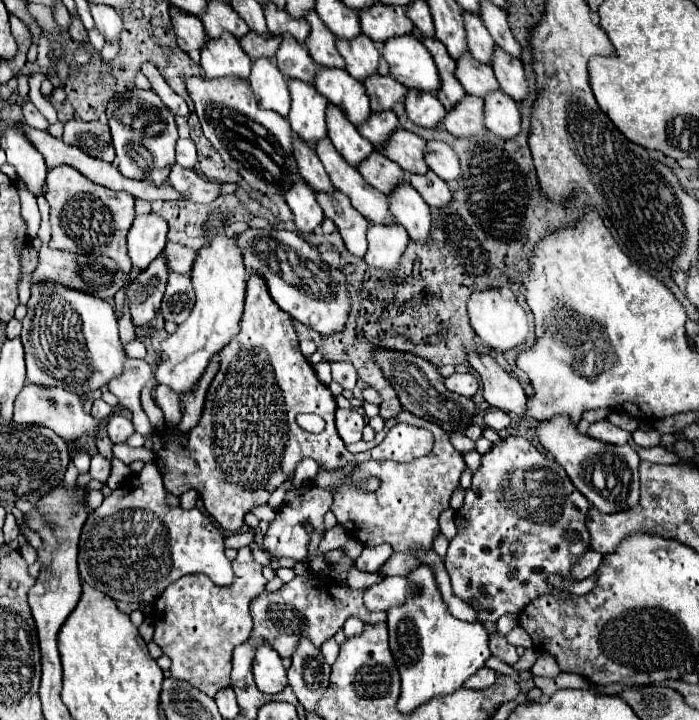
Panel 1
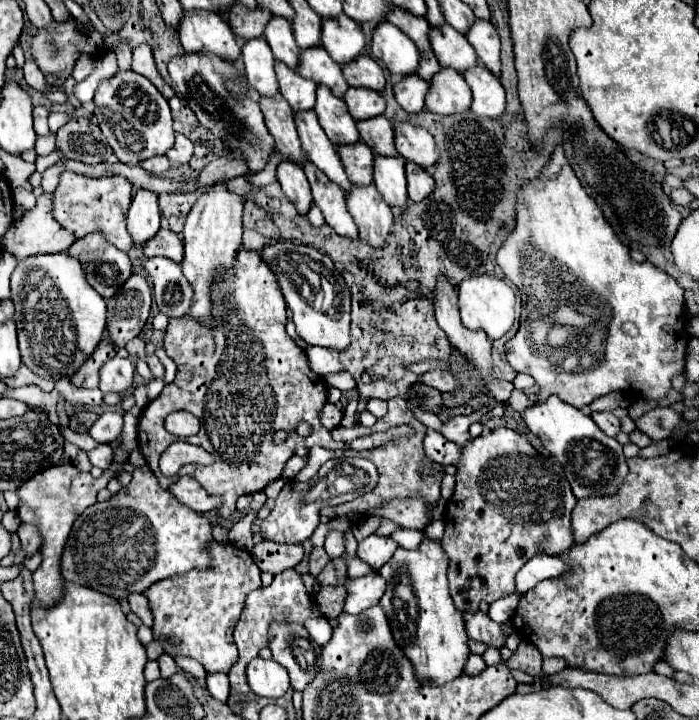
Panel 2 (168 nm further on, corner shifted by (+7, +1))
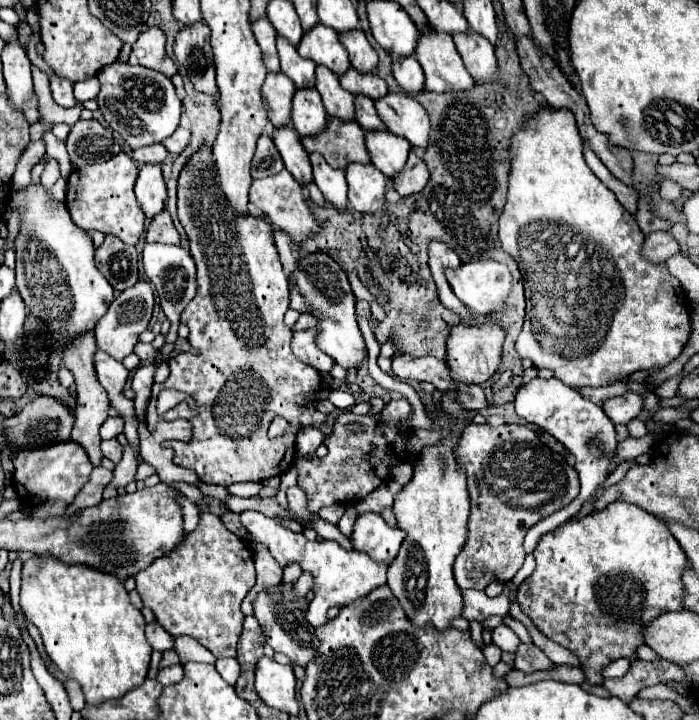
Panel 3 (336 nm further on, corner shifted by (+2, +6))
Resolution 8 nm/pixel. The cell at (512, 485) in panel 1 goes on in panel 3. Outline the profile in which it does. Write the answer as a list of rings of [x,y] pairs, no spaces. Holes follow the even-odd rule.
[[[470,423],[456,449],[456,459],[468,475],[468,491],[472,497],[472,515],[470,515],[470,533],[464,549],[456,557],[454,577],[460,589],[486,589],[490,581],[508,583],[524,563],[524,537],[532,525],[540,519],[564,509],[580,493],[580,481],[574,467],[552,449],[548,449],[538,435],[526,425],[500,425],[492,427],[488,423],[476,425]]]

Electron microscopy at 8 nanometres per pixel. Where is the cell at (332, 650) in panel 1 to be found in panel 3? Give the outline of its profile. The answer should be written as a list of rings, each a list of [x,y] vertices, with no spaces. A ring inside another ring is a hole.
[[[244,511],[240,513],[240,519],[244,521],[258,521],[258,527],[250,529],[252,537],[256,543],[266,543],[272,557],[280,563],[280,567],[286,567],[290,563],[298,563],[300,569],[306,573],[312,573],[314,577],[314,599],[310,603],[308,609],[308,617],[310,623],[314,627],[324,625],[326,619],[326,611],[330,607],[344,607],[364,595],[368,595],[372,589],[380,587],[386,583],[386,571],[390,567],[390,563],[374,563],[374,559],[370,559],[370,555],[366,553],[358,553],[358,551],[346,551],[344,547],[338,547],[338,543],[334,541],[308,541],[304,535],[292,533],[290,529],[286,529],[284,525],[280,525],[278,521],[264,517],[258,511]]]

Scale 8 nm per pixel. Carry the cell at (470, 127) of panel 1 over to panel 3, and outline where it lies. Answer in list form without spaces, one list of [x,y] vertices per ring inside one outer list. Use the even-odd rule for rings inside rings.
[[[426,31],[426,35],[418,37],[414,53],[424,69],[428,91],[444,93],[474,87],[474,79],[466,71],[450,35],[434,35],[434,31]]]

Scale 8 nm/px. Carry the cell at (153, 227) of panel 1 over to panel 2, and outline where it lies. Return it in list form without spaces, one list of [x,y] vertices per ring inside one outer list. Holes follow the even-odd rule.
[[[135,190],[131,208],[127,212],[127,232],[135,246],[145,246],[159,232],[157,196],[149,190]]]

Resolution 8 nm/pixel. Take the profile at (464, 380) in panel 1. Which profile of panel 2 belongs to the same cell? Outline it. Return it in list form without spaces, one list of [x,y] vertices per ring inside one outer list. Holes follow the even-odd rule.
[[[431,370],[419,376],[419,380],[431,388],[437,388],[439,392],[453,392],[459,386],[459,380],[449,370]]]

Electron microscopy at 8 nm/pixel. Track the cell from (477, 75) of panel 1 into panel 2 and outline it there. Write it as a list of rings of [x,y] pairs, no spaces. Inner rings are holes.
[[[443,24],[443,28],[431,28],[429,40],[443,68],[453,68],[459,74],[465,74],[465,70],[479,64],[473,46],[449,24]]]

